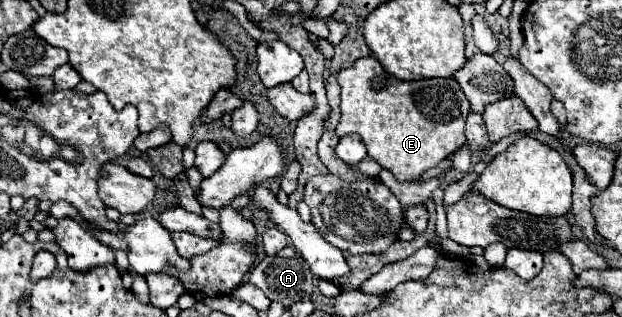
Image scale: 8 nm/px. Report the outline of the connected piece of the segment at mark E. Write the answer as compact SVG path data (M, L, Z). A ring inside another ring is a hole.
M362 57L352 67L338 73L338 83L342 87L340 95L340 123L336 133L340 137L358 133L366 143L368 155L374 157L384 169L392 171L398 181L416 181L426 169L440 165L448 159L460 145L464 145L464 121L470 113L470 103L458 83L452 77L434 77L420 81L400 81L386 73L374 57Z

